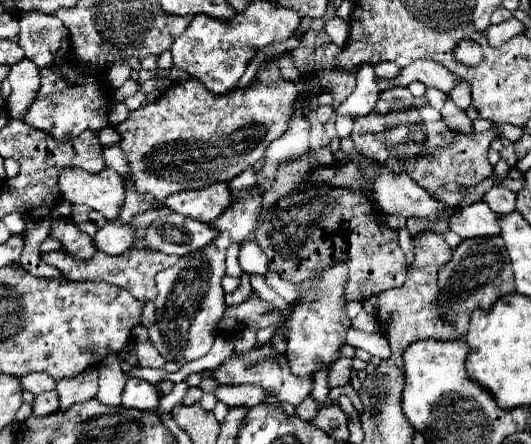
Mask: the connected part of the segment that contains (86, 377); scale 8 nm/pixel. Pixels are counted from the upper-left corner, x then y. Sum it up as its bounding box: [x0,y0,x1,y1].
[57,368,97,410]

